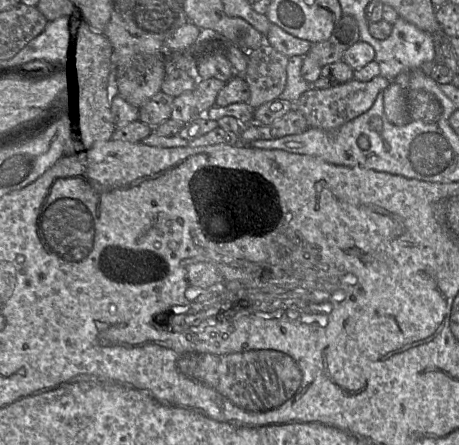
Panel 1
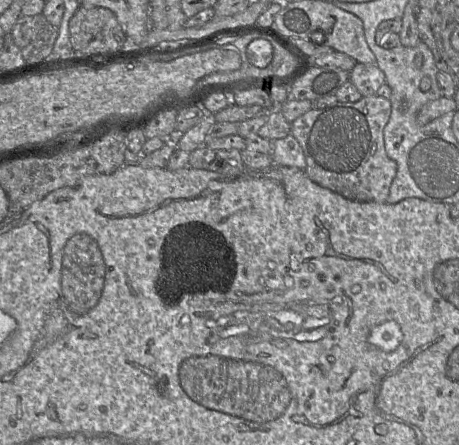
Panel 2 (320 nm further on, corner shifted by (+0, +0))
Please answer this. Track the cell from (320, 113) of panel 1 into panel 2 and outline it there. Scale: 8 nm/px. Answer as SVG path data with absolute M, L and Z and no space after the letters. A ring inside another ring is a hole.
M376 94L373 96L366 96L366 97L363 96L357 102L337 101L334 105L324 109L312 108L302 116L298 117L291 124L291 135L293 135L293 137L299 142L303 150L306 159L306 168L304 169L304 172L307 175L307 177L317 185L326 188L332 192L335 192L349 200L358 201L358 202L385 203L389 196L391 184L397 173L397 164L394 160L388 157L384 144L384 128L389 121L390 115L391 115L390 100Z

